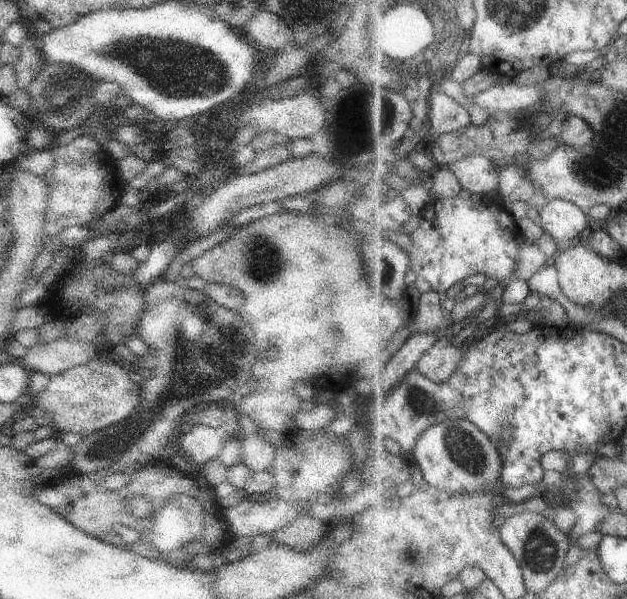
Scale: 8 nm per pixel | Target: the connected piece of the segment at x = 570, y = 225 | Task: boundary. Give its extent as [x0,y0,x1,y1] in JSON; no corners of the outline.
[539,200,591,244]

